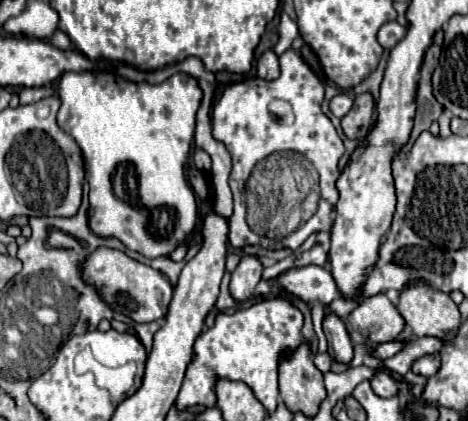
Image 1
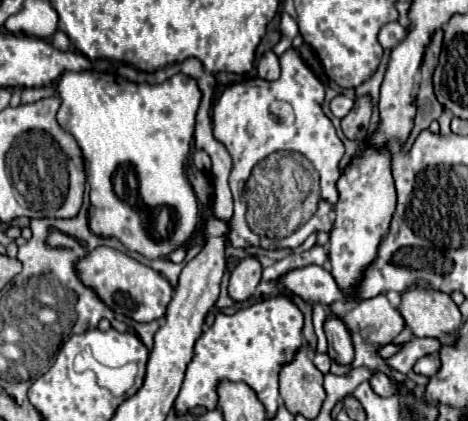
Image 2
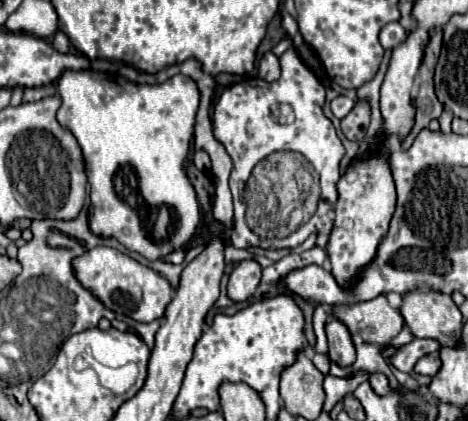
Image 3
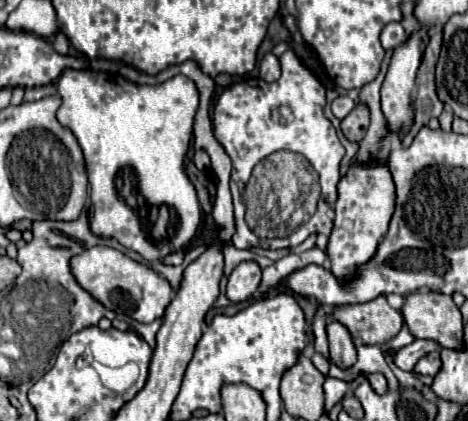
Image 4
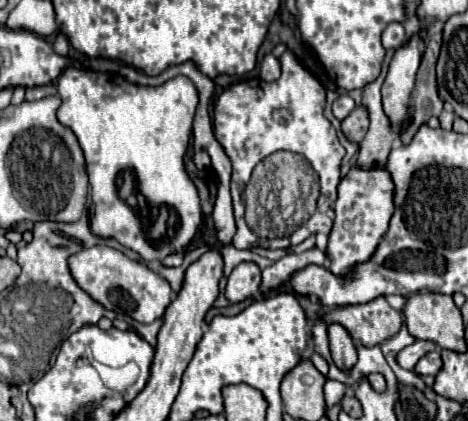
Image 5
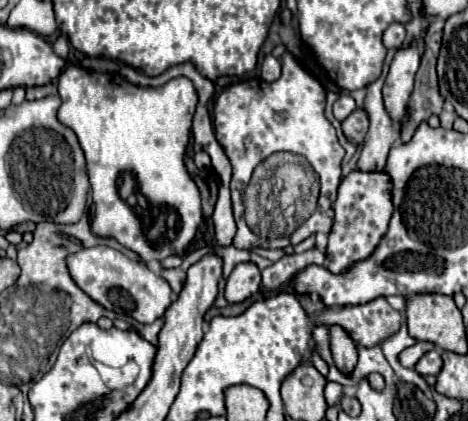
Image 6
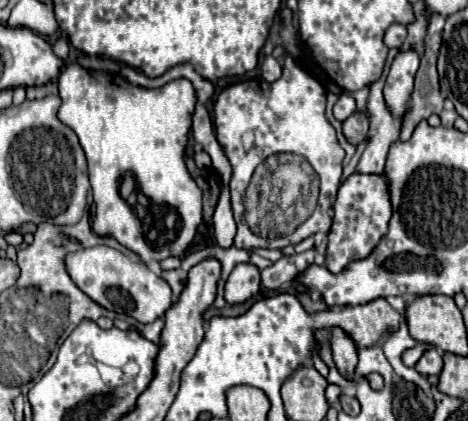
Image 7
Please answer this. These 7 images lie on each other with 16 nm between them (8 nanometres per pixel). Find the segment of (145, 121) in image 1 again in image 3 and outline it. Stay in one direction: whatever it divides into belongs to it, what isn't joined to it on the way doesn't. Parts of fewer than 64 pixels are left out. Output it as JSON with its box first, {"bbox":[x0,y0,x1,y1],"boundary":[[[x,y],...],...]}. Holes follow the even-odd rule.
{"bbox":[58,70,200,260],"boundary":[[[66,70],[58,80],[62,106],[58,122],[72,132],[82,148],[86,174],[90,184],[90,202],[96,208],[90,218],[90,230],[96,236],[116,238],[128,250],[148,260],[158,260],[182,248],[200,222],[196,192],[186,176],[184,160],[190,150],[194,132],[194,116],[200,104],[200,90],[188,76],[172,76],[162,84],[136,84],[118,74],[96,70]]]}

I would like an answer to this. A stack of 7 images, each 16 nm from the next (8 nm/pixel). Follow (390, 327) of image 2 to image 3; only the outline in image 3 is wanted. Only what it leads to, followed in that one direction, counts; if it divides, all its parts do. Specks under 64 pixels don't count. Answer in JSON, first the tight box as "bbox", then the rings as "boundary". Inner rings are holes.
{"bbox":[334,296,402,344],"boundary":[[[386,296],[358,302],[352,308],[334,314],[352,334],[360,334],[370,344],[388,344],[402,330],[402,314],[394,310]]]}

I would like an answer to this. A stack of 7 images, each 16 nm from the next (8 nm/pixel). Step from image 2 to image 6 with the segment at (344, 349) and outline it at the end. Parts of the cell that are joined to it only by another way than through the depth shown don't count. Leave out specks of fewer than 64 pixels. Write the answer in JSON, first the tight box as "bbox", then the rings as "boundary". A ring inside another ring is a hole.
{"bbox":[328,326,358,372],"boundary":[[[330,326],[328,332],[330,332],[330,350],[332,350],[334,364],[342,372],[352,372],[352,368],[358,362],[358,354],[352,338],[340,326]]]}

